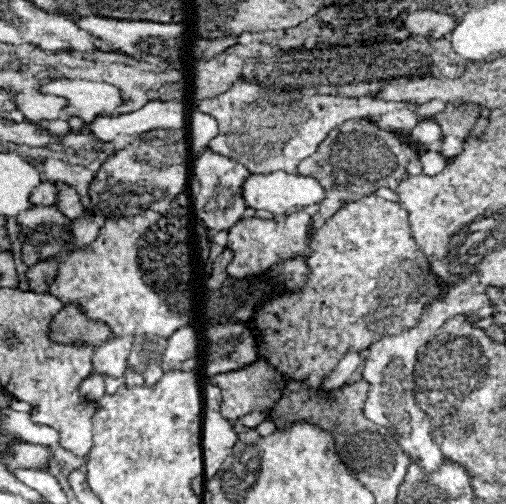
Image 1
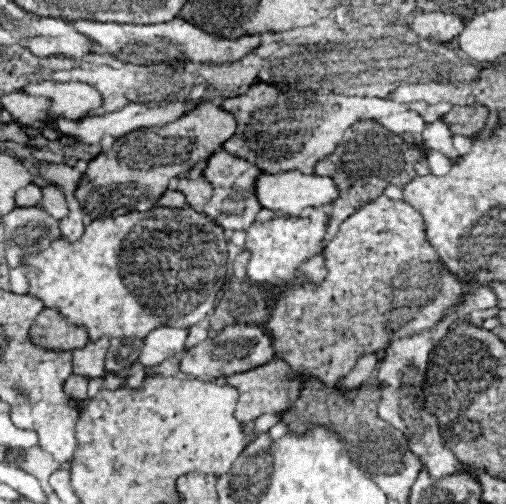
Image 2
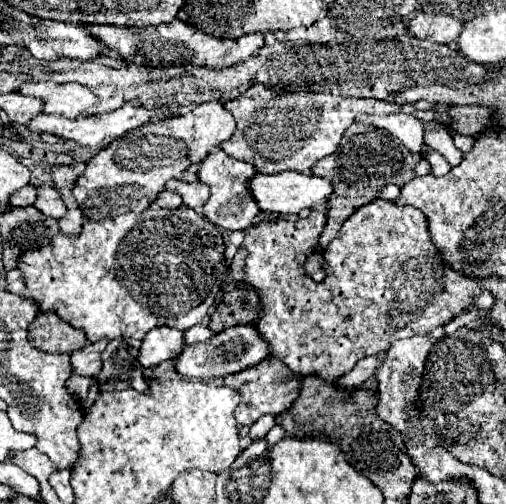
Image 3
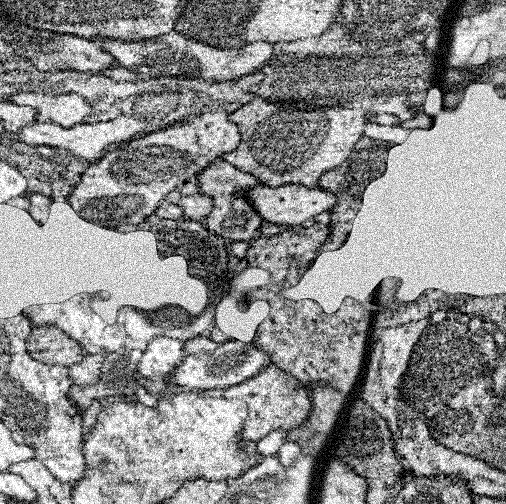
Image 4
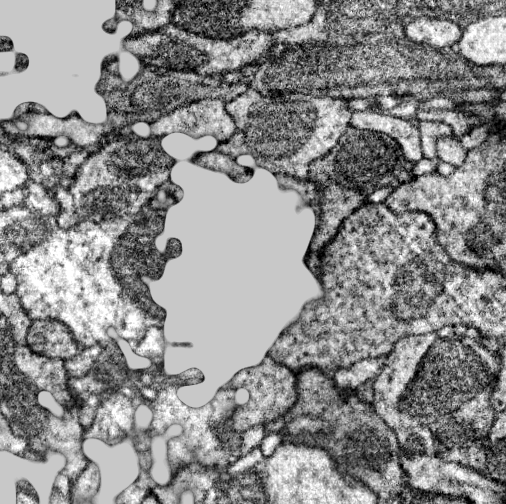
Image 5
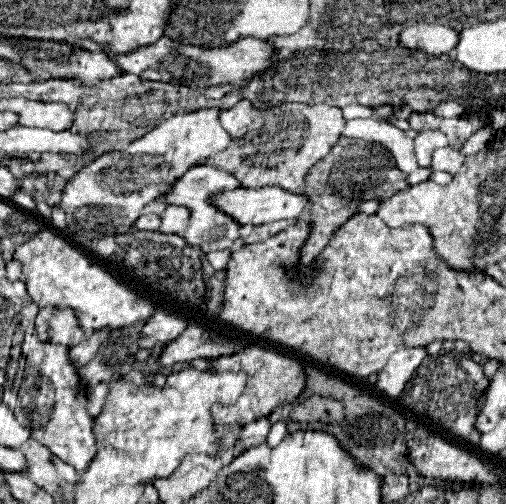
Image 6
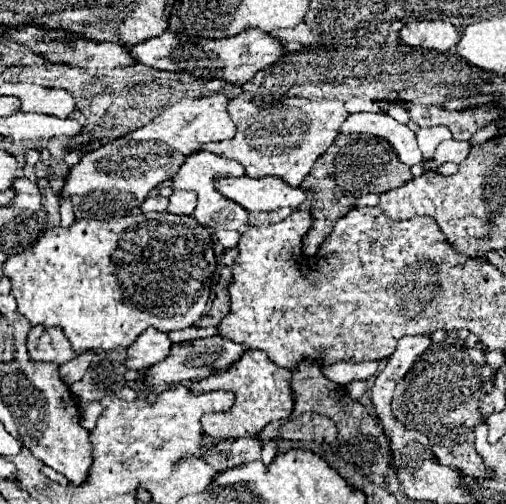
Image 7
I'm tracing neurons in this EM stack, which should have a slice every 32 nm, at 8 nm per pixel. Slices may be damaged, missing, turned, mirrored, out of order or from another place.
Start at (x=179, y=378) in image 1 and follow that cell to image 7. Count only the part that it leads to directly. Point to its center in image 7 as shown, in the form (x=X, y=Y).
(x=135, y=442)

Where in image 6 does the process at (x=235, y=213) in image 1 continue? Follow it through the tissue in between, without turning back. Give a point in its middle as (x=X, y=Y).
(x=195, y=188)

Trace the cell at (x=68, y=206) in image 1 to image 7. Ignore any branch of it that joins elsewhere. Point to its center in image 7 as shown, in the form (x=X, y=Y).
(x=27, y=193)

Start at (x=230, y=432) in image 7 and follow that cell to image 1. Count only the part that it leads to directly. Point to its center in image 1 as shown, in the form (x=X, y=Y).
(x=257, y=388)

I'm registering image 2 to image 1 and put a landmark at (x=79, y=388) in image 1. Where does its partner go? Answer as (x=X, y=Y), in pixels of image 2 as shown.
(x=61, y=388)

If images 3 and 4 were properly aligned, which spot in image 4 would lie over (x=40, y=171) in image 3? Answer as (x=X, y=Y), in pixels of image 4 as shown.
(x=37, y=180)

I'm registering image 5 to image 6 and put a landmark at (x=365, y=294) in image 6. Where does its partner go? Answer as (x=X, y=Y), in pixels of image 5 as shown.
(x=371, y=283)

